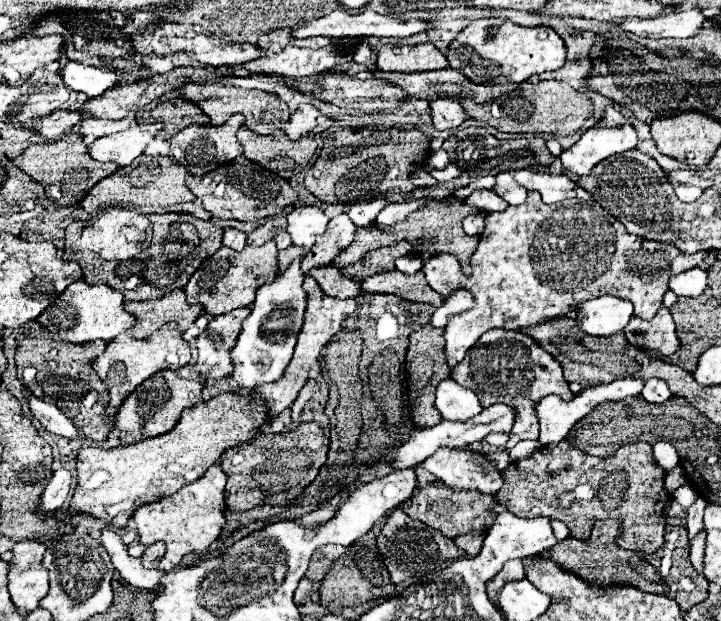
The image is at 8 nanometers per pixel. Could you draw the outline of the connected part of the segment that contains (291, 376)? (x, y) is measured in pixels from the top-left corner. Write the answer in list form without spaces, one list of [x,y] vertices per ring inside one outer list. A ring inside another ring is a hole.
[[[307,276],[303,288],[307,290],[309,298],[307,298],[307,312],[305,312],[305,324],[303,330],[299,332],[299,340],[295,346],[295,354],[293,360],[289,362],[289,368],[283,372],[281,380],[271,382],[271,384],[263,384],[259,388],[255,388],[255,392],[259,396],[263,396],[267,400],[269,406],[269,422],[273,422],[273,418],[277,418],[285,408],[291,408],[291,404],[295,402],[299,390],[305,386],[305,382],[309,380],[309,370],[313,366],[313,362],[317,362],[321,348],[331,340],[331,336],[335,332],[341,330],[341,322],[345,316],[351,316],[357,310],[357,298],[349,298],[349,300],[339,300],[339,298],[331,298],[327,296],[319,284],[315,282],[315,278]]]

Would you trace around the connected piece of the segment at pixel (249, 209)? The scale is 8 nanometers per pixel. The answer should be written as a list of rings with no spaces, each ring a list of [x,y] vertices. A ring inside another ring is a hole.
[[[239,156],[205,176],[189,176],[187,186],[213,216],[241,222],[255,222],[261,218],[279,216],[287,206],[295,204],[297,200],[297,192],[289,186],[287,180],[261,168],[259,164],[253,164],[245,156]]]

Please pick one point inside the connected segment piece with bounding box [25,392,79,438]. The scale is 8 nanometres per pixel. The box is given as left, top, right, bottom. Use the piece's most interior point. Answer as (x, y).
(53, 420)

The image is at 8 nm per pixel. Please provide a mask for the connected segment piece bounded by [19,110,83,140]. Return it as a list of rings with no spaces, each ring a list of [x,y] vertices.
[[[61,110],[61,112],[53,112],[41,120],[33,120],[27,124],[19,124],[21,128],[29,128],[35,130],[37,134],[41,134],[47,140],[55,140],[61,134],[65,134],[73,124],[77,124],[79,120],[83,120],[81,112],[69,112],[69,110]]]

